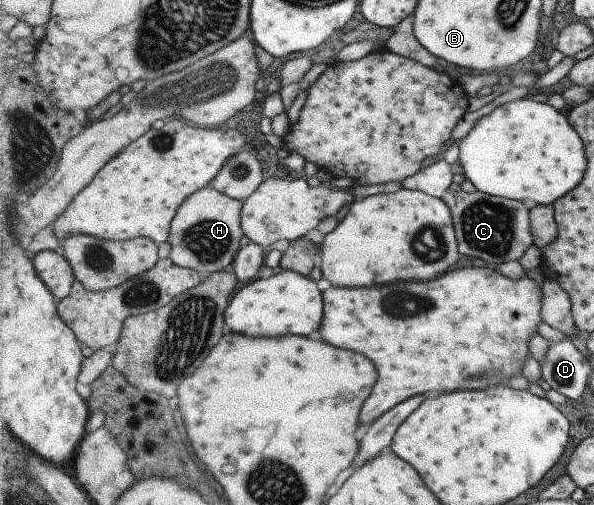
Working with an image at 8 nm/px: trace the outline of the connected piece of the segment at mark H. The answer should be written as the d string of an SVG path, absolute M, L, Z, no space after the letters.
M209 186L192 195L181 206L173 222L170 243L173 247L169 257L184 268L193 268L211 275L227 269L244 247L241 245L246 233L243 223L245 202L236 200Z

